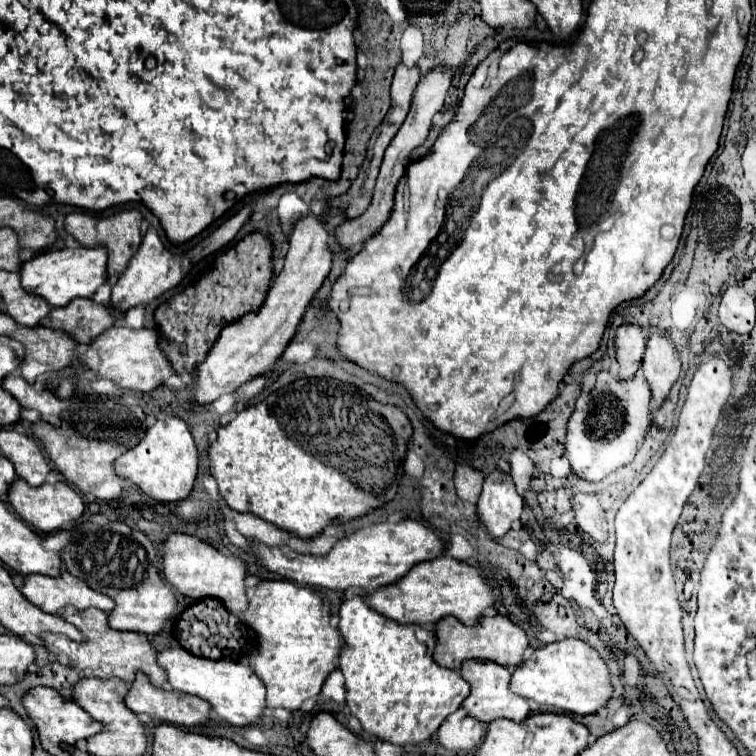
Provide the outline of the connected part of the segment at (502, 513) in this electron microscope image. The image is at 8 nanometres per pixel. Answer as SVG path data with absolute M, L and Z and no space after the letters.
M492 472L486 476L476 514L490 536L504 536L510 530L510 524L520 518L522 508L524 500L518 496L510 474Z

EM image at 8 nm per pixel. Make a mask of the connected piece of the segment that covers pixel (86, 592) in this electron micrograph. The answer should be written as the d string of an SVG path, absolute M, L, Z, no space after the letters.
M62 572L62 576L24 576L20 592L26 600L30 600L34 606L38 606L42 612L58 614L66 604L72 604L76 608L100 608L104 612L110 612L114 608L114 602L94 592L90 586L86 586L82 580L74 578L68 572Z

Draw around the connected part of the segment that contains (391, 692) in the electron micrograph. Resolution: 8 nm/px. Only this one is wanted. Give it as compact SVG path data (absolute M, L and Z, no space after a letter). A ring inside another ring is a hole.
M360 594L340 606L338 632L344 640L338 670L346 680L346 704L362 728L380 740L398 746L428 740L470 692L470 684L456 670L442 668L432 660L436 646L432 630L388 620L370 610Z

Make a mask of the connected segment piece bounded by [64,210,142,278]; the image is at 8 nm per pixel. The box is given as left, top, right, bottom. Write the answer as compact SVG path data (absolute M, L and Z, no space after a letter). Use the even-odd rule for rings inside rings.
M122 210L112 216L92 216L84 212L72 212L64 220L64 228L68 234L74 236L82 246L92 248L92 246L104 246L108 250L108 278L116 278L126 270L126 264L134 256L134 252L140 246L140 224L142 224L142 214L138 210Z

